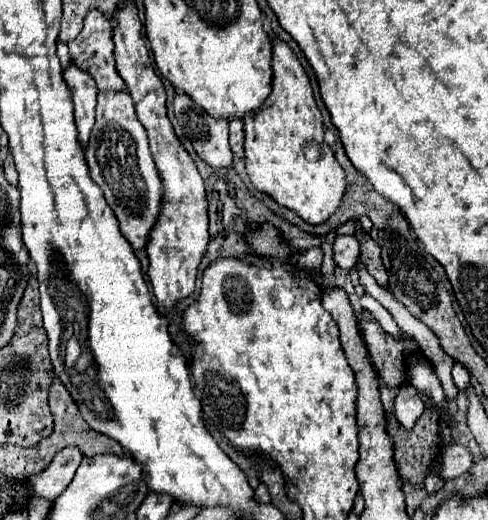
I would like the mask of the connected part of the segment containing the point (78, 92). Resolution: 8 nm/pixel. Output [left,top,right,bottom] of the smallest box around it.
[64,66,96,148]

